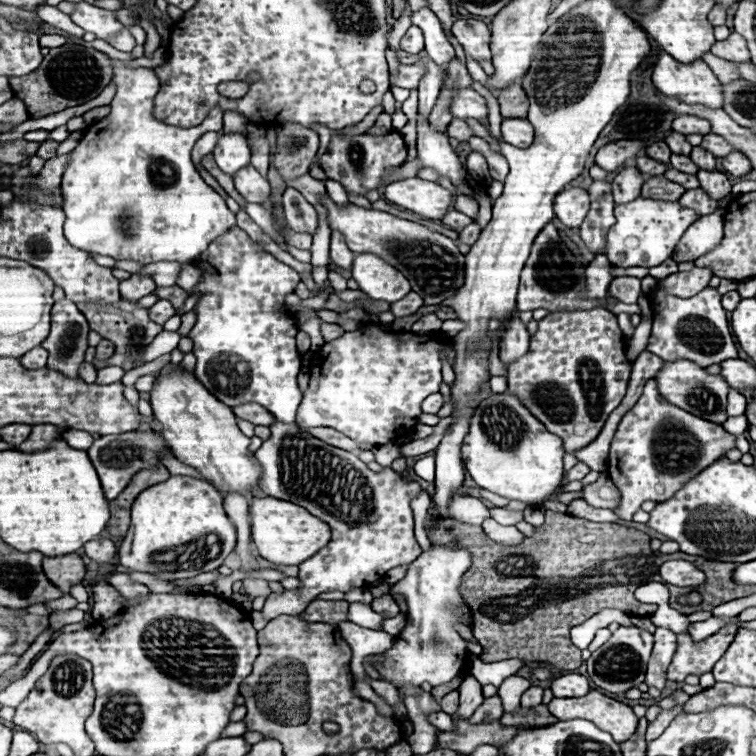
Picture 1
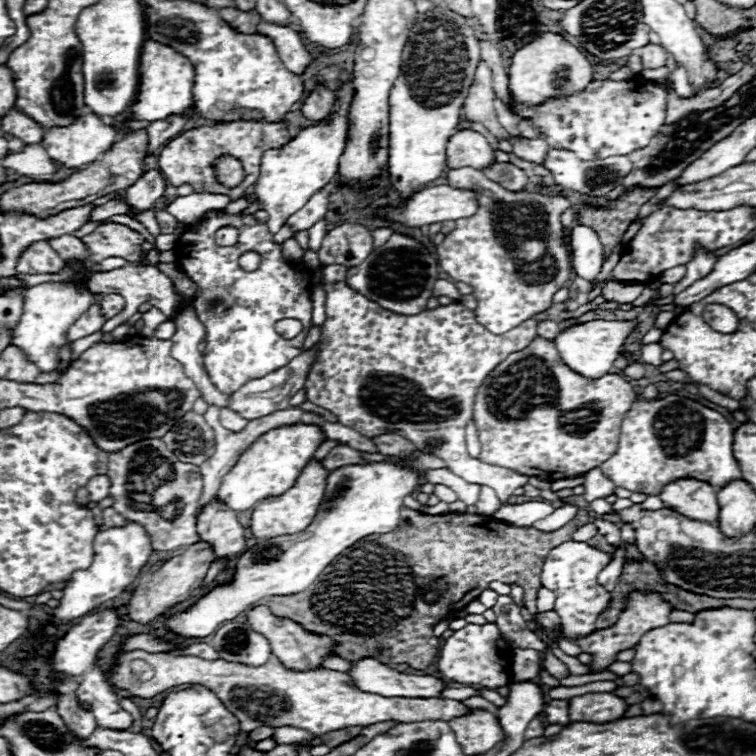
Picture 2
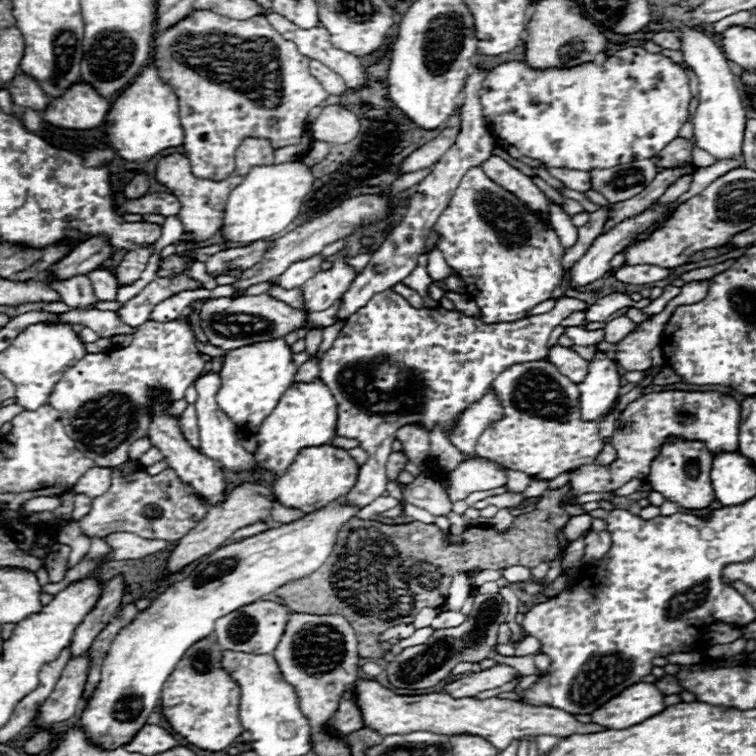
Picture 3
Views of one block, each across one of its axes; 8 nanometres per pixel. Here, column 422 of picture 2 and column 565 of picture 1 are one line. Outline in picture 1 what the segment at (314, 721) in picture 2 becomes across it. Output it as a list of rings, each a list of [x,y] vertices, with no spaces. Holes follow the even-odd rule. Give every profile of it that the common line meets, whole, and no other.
[[[596,690],[582,698],[554,698],[548,704],[548,710],[558,720],[590,720],[600,730],[610,732],[618,744],[628,740],[638,726],[638,718],[630,706],[612,700]]]

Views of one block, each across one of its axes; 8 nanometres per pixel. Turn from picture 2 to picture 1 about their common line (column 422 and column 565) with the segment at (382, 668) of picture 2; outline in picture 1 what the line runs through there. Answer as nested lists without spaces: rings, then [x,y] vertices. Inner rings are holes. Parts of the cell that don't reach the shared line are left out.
[[[566,674],[552,682],[552,692],[556,698],[582,698],[590,690],[590,682],[582,674]]]

